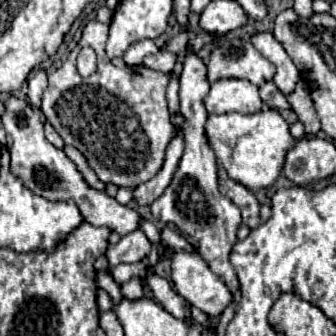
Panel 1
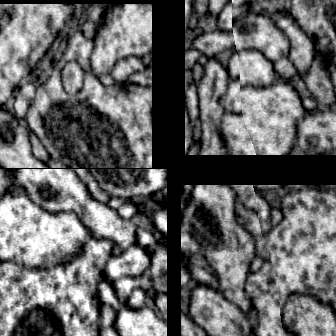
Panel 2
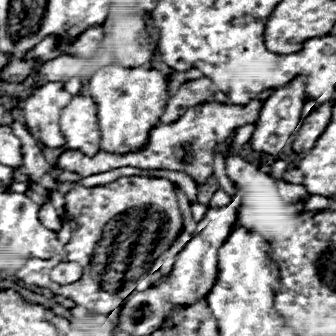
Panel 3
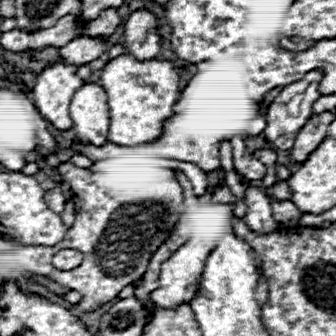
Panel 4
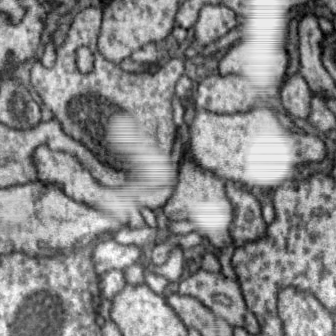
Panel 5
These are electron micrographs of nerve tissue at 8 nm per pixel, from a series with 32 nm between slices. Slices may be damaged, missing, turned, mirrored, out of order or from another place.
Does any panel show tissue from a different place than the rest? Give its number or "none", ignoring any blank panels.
none

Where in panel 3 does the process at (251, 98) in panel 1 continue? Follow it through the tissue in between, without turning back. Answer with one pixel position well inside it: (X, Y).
(79, 127)

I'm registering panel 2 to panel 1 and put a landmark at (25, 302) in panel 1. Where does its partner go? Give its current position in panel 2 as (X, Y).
(26, 315)

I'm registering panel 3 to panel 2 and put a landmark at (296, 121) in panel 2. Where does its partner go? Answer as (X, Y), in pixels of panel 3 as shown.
(125, 67)

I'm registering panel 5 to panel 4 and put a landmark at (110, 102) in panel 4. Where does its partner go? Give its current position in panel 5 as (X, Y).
(238, 115)

